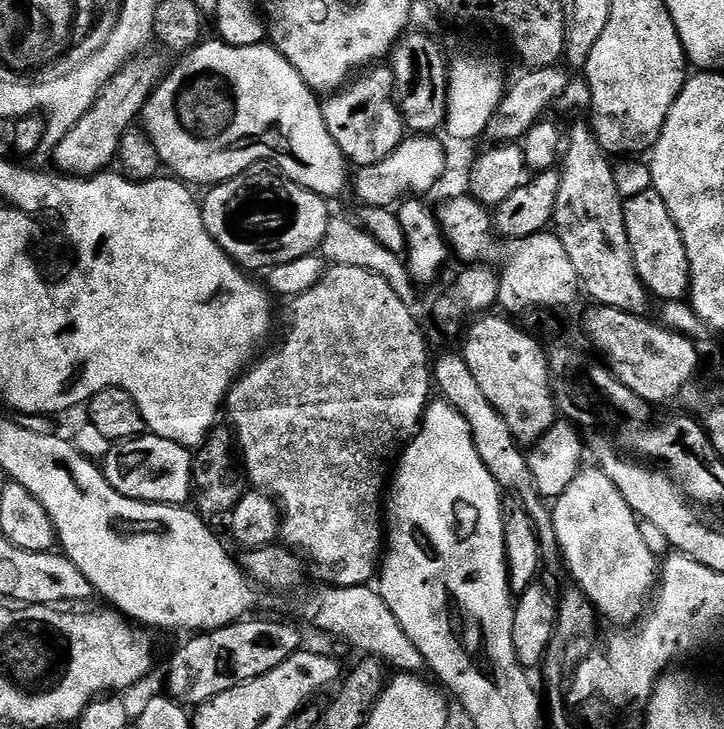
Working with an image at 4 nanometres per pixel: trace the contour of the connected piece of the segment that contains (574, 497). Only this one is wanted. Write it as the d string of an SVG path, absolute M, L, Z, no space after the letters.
M585 467L570 482L570 486L562 495L556 497L550 508L552 525L556 535L556 546L559 555L564 556L564 564L570 575L576 579L575 587L583 592L593 608L601 617L604 616L612 626L631 626L644 615L646 605L658 584L658 556L652 553L650 545L644 541L641 521L635 512L622 498L618 486L610 482L603 467Z

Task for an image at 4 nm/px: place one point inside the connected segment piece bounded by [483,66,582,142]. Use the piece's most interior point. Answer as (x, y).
(527, 101)

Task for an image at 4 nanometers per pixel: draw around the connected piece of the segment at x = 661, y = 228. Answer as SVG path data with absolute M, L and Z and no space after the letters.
M640 190L629 196L624 200L626 234L641 282L653 297L660 296L661 301L684 300L692 283L688 255L682 234L674 218L670 218L670 210L666 210L666 202L654 190Z

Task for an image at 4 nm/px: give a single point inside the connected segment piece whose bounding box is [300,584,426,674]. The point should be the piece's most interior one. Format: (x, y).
(358, 615)

